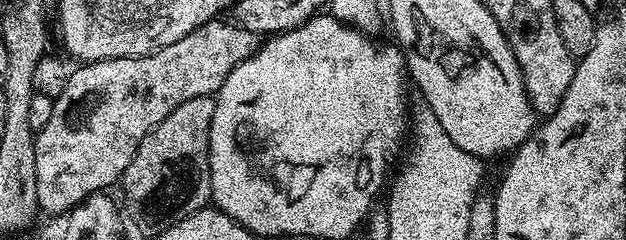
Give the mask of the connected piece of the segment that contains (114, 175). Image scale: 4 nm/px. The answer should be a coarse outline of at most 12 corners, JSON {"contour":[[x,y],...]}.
{"contour":[[217,17],[80,63],[35,132],[36,206],[121,182],[142,137],[215,96],[258,36]]}

